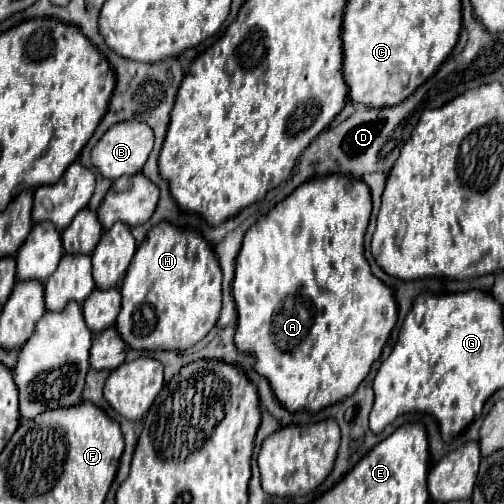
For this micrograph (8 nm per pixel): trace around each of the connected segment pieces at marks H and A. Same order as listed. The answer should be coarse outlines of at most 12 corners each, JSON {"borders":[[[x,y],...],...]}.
{"borders":[[[161,221],[121,285],[127,347],[185,351],[217,323],[213,247]],[[313,177],[237,255],[235,343],[289,411],[355,393],[397,323],[371,191]]]}

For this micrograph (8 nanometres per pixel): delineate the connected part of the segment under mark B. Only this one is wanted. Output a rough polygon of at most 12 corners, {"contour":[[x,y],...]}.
{"contour":[[137,119],[117,123],[93,147],[107,179],[143,169],[155,141]]}

